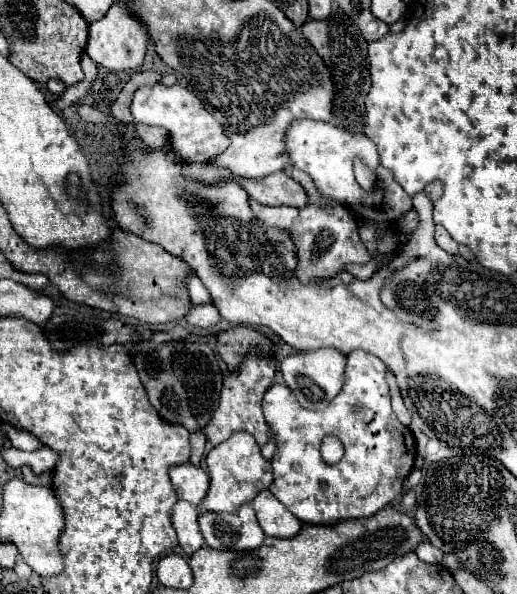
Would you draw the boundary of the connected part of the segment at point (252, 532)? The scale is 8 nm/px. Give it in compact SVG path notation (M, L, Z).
M250 504L240 506L234 514L200 514L198 522L206 546L216 550L254 550L264 540L264 532L256 522L256 512Z

